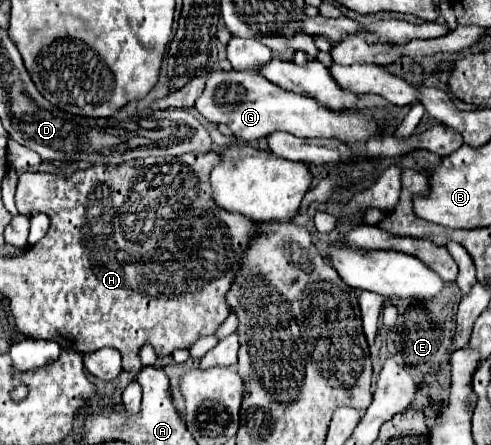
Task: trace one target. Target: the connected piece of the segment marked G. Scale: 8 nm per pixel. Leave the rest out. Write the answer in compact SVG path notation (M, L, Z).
M216 70L210 74L202 96L196 100L196 110L212 124L226 124L240 140L258 140L272 132L290 132L300 138L340 138L346 142L362 142L378 134L378 124L362 114L338 114L320 106L308 96L286 92L256 72Z

